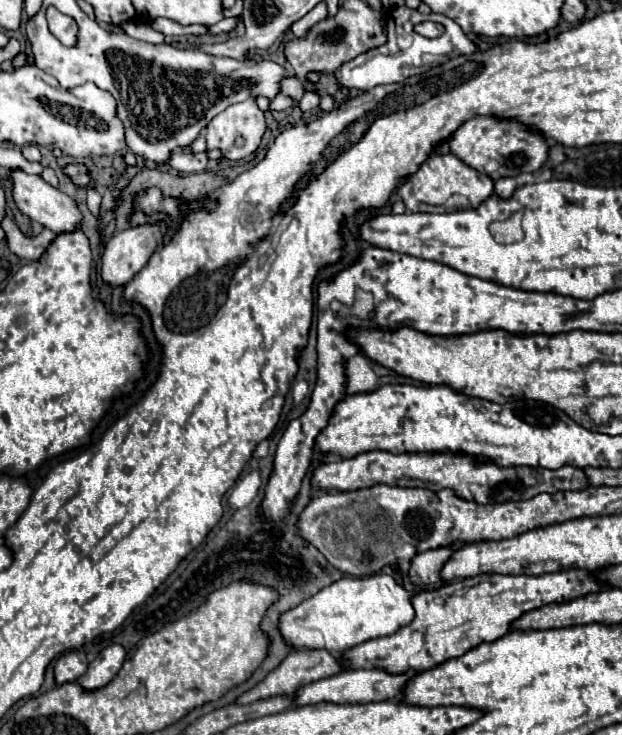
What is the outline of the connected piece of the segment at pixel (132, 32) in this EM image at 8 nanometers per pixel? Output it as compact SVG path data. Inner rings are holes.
M130 19L130 21L124 21L120 23L122 31L126 31L126 35L130 35L132 39L140 39L140 41L146 41L146 43L164 43L164 35L154 31L148 23L140 23L136 19Z

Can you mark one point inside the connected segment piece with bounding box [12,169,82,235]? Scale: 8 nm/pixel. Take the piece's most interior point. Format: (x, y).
(41, 202)

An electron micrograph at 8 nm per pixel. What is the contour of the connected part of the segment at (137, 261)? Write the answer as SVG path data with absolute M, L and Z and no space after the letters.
M138 225L116 233L102 255L102 281L110 287L126 285L148 263L164 233L164 225Z

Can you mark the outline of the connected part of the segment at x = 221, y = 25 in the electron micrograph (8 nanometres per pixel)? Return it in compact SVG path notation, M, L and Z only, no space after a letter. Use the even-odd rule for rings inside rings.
M241 17L223 18L217 24L209 26L207 35L215 36L220 33L228 33L230 30L232 30L236 26L240 18Z

